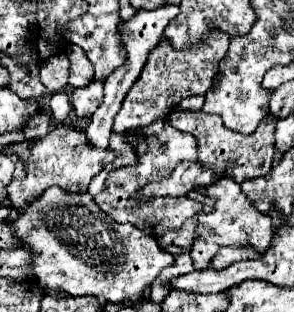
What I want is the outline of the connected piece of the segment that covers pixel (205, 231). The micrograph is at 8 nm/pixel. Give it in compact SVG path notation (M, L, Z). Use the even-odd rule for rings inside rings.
M220 178L218 182L210 184L210 186L202 186L200 188L202 194L212 196L216 200L216 206L212 212L200 212L198 216L198 228L194 234L194 244L192 244L192 262L194 262L194 270L206 270L212 264L212 258L216 254L216 250L220 250L222 246L252 246L254 250L268 250L270 240L274 236L272 230L272 218L260 214L252 202L242 194L240 184L234 178Z

